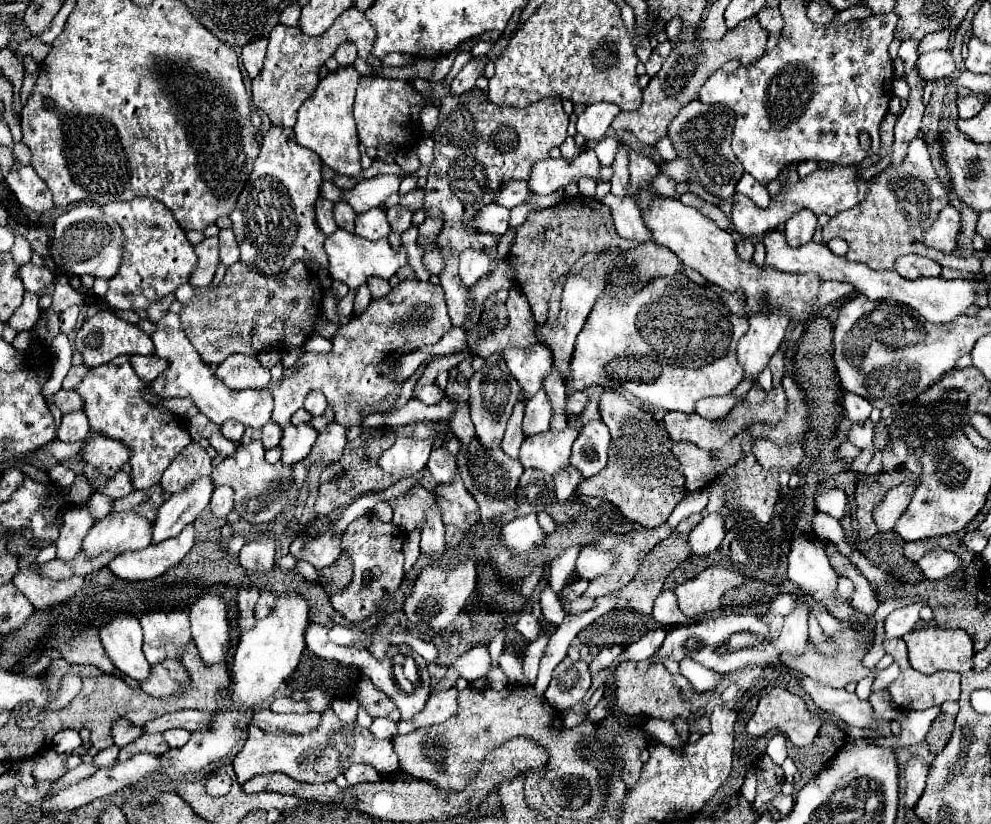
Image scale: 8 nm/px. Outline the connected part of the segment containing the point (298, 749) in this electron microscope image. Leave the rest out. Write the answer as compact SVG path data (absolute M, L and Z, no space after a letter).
M327 709L321 717L321 725L307 735L295 737L287 733L267 733L261 731L255 725L249 725L247 741L241 749L239 755L233 759L233 769L237 775L237 781L243 785L249 781L253 775L259 773L285 773L295 781L305 781L305 783L325 783L333 781L337 775L345 773L347 767L355 763L367 763L379 769L379 773L391 773L399 767L399 761L395 757L391 741L381 741L375 739L369 729L359 727L357 723L343 723L333 709Z

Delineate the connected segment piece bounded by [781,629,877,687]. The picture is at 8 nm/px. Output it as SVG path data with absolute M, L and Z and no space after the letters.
M841 629L841 631L837 631L837 633L833 633L831 635L831 639L837 643L837 647L839 647L839 651L835 653L835 655L823 655L823 653L817 653L817 649L811 645L811 641L807 643L807 651L803 653L803 655L795 655L795 657L791 657L789 653L785 653L785 655L781 655L781 661L787 665L787 667L791 667L791 669L795 669L795 671L799 671L799 673L803 673L803 675L807 675L807 677L811 677L811 679L817 679L819 683L823 683L823 685L831 685L831 687L845 687L847 683L851 683L851 681L859 681L859 679L863 679L863 677L867 677L867 675L877 675L877 669L865 669L863 667L863 657L865 657L865 653L867 653L867 649L863 649L865 645L861 645L859 643L859 639L857 639L857 635L853 633L853 629Z

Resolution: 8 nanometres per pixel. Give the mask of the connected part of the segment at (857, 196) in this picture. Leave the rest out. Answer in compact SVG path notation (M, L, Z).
M833 165L831 169L817 169L813 171L811 175L807 175L803 181L799 181L791 191L783 191L777 193L773 199L771 199L771 205L767 209L759 209L755 203L751 203L751 199L747 199L745 195L735 195L735 207L733 207L733 213L731 213L731 219L733 219L733 225L737 229L737 233L741 237L761 237L765 235L767 231L773 231L777 229L781 223L785 223L795 211L801 211L801 209L811 209L813 213L821 215L821 213L827 213L829 217L835 217L839 211L845 211L845 209L851 209L855 207L859 201L863 201L863 197L867 195L867 185L871 181L863 179L861 177L861 171L859 167L843 167L843 165Z

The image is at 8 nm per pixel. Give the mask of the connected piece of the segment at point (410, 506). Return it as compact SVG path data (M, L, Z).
M415 485L407 493L389 499L389 505L393 507L397 527L405 533L411 533L415 529L421 531L423 527L423 513L427 511L427 501L431 501L431 491Z

